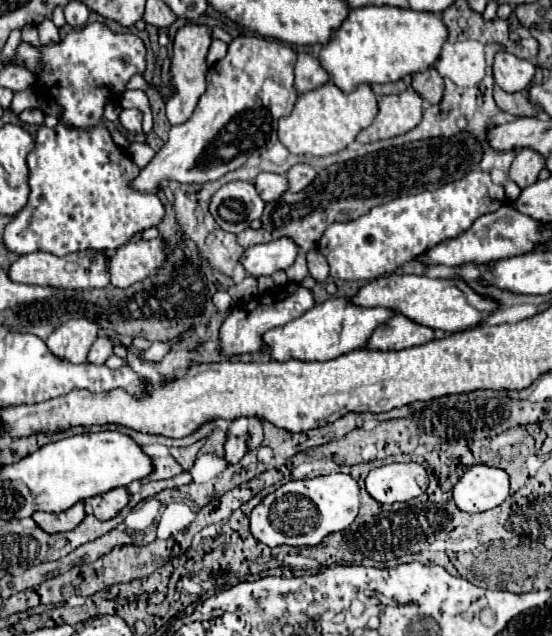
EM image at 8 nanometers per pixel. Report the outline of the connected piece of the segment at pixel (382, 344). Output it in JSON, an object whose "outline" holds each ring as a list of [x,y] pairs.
{"outline":[[[402,315],[390,317],[386,323],[374,329],[364,349],[370,351],[400,351],[416,345],[424,345],[432,341],[434,331],[430,327],[422,327],[412,323]]]}

